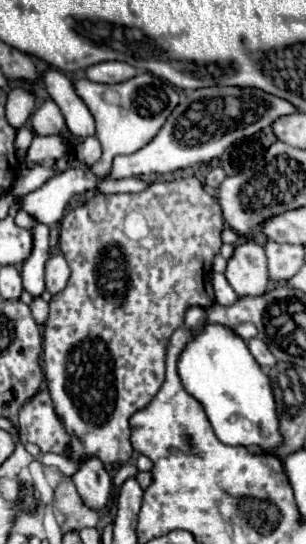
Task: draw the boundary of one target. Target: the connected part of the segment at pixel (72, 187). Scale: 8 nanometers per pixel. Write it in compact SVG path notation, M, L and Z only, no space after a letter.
M70 168L58 176L52 176L38 190L18 198L20 208L24 208L34 220L42 224L58 224L66 204L74 194L94 190L102 178L92 174L88 168Z

